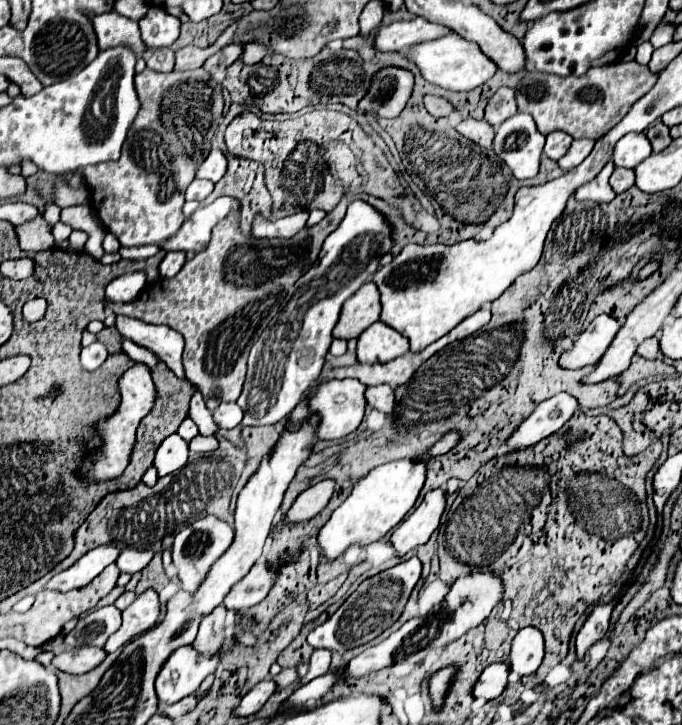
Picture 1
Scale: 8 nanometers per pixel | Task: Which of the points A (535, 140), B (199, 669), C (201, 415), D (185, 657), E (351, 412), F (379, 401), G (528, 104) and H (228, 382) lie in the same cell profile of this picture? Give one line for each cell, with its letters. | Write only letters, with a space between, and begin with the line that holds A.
A
B D
C
E
F
G
H

